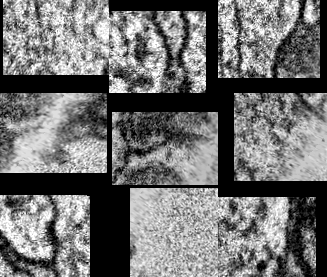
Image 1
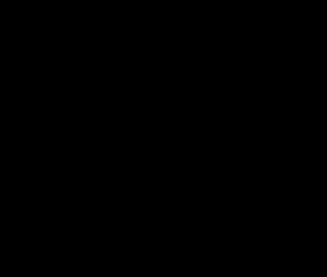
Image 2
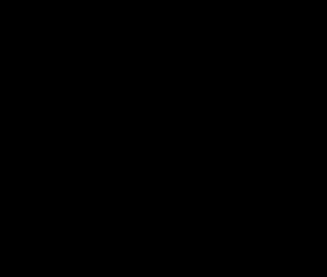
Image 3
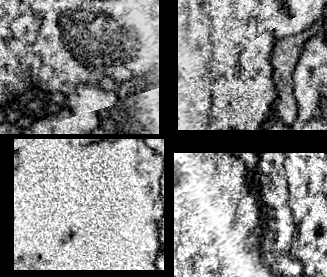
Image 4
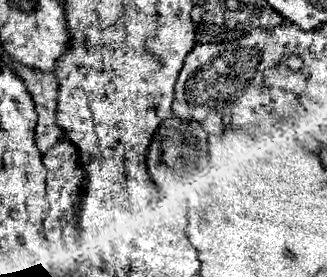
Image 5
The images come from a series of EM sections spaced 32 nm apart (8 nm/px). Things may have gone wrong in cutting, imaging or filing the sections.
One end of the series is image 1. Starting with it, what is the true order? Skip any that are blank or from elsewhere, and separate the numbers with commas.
1, 4, 5

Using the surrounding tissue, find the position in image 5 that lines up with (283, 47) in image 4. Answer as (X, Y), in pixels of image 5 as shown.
(43, 75)

